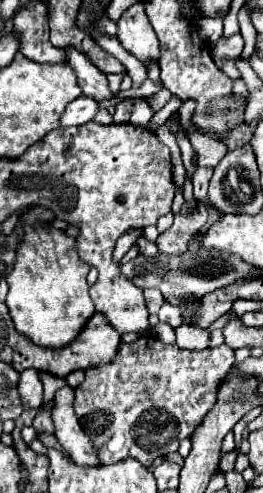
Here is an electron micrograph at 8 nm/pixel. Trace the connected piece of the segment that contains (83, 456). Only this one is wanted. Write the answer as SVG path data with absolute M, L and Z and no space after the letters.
M68 385L60 387L54 397L54 409L52 409L52 421L54 421L54 435L58 437L64 451L76 461L76 465L102 465L98 459L98 449L92 445L90 437L82 431L72 403L74 403L74 389Z

